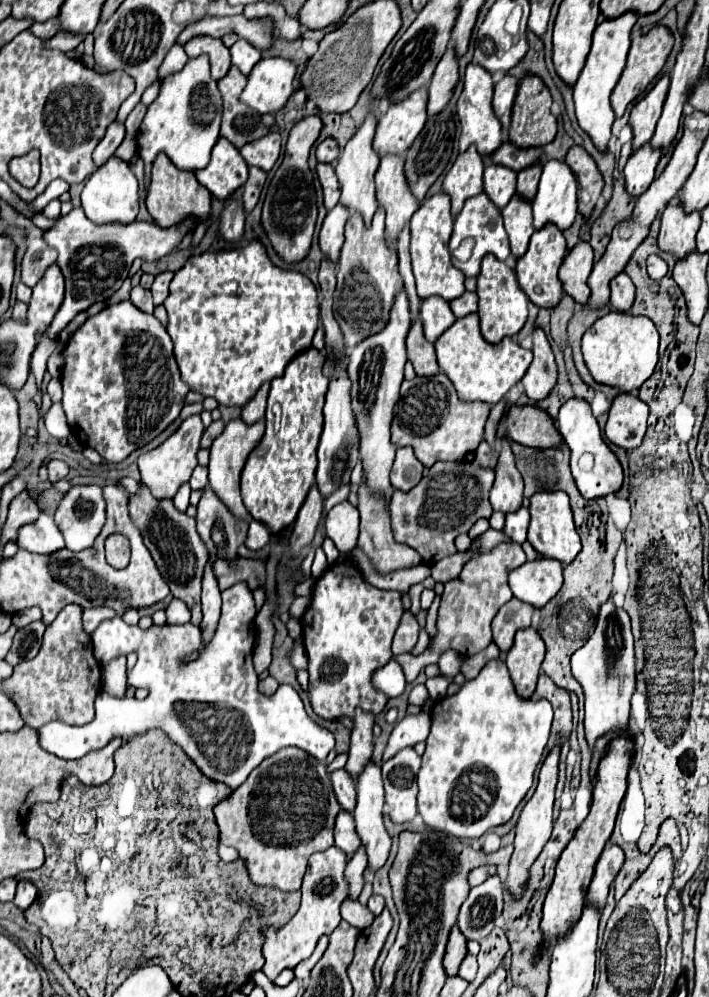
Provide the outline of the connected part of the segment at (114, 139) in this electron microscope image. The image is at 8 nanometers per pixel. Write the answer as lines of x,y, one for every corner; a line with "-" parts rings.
117,120
113,124
109,124
105,138
99,142
99,146
93,152
95,166
101,166
101,162
107,162
107,158
119,148
123,138
125,138
125,124
117,122

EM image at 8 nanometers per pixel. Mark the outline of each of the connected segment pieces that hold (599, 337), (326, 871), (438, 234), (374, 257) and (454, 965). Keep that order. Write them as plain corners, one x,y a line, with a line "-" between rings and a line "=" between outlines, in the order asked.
609,310
605,316
597,318
597,322
583,334
581,348
585,364
597,382
617,386
623,392
633,392
655,370
659,332
653,320
647,316
633,316
627,312
=
331,846
323,852
315,852
309,858
309,868
307,868
307,874
305,874
303,886
301,886
301,892
303,892
301,908
281,930
277,930
277,932
265,930
267,940
263,946
263,956
265,956
263,972
269,980
275,980
281,974
281,970
293,968
303,958
309,958
315,950
317,940
323,934
331,934
337,928
337,924
341,922
339,908
349,892
349,882
345,880
347,862
349,862
347,854
337,846
=
445,192
433,194
427,198
419,210
411,216
411,258
413,258
413,274
417,280
417,294
421,298
427,296
443,296
445,300
455,298
465,292
465,274
451,264
451,256
447,250
451,232
453,232
453,216
451,216
451,200
=
383,210
375,212
371,228
365,228
363,218
359,218
359,214
353,214
345,228
345,244
339,258
333,312
345,336
347,348
357,346
365,338
381,332
387,326
395,296
403,290
403,280
397,272
397,248
385,244
383,230
385,230
=
453,926
451,934
449,934
449,942
447,942
447,954
445,954
447,974
457,974
457,968
459,968
465,954
467,954
467,940
461,934
459,926

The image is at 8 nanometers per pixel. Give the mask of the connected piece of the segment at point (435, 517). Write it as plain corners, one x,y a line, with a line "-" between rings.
435,462
415,488
409,492
395,490
389,506
395,542
413,546
429,566
455,554
457,548
453,540
459,534
469,532
475,520
491,516
489,490
493,478
493,470
481,468
475,462

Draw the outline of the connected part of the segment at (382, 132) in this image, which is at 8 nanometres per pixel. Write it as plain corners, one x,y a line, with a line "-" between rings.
427,88
417,90
411,98
391,104
387,114
379,118
373,138
373,150
383,158
387,154
405,154
413,140
425,126
427,114

